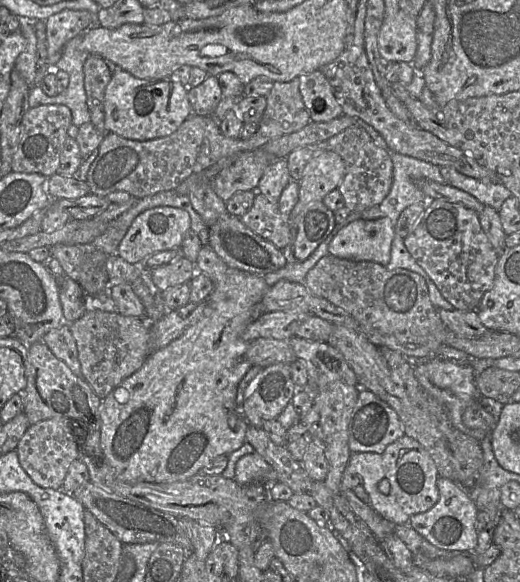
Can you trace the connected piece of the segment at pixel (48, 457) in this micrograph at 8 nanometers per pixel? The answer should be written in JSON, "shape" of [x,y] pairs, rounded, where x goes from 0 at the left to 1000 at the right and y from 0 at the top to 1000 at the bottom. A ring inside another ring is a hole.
{"shape":[[[96,718],[58,730],[33,766],[31,773],[42,804],[77,837],[115,840],[133,802],[142,790],[152,789],[150,763],[142,747],[140,730],[133,723],[133,718]]]}

